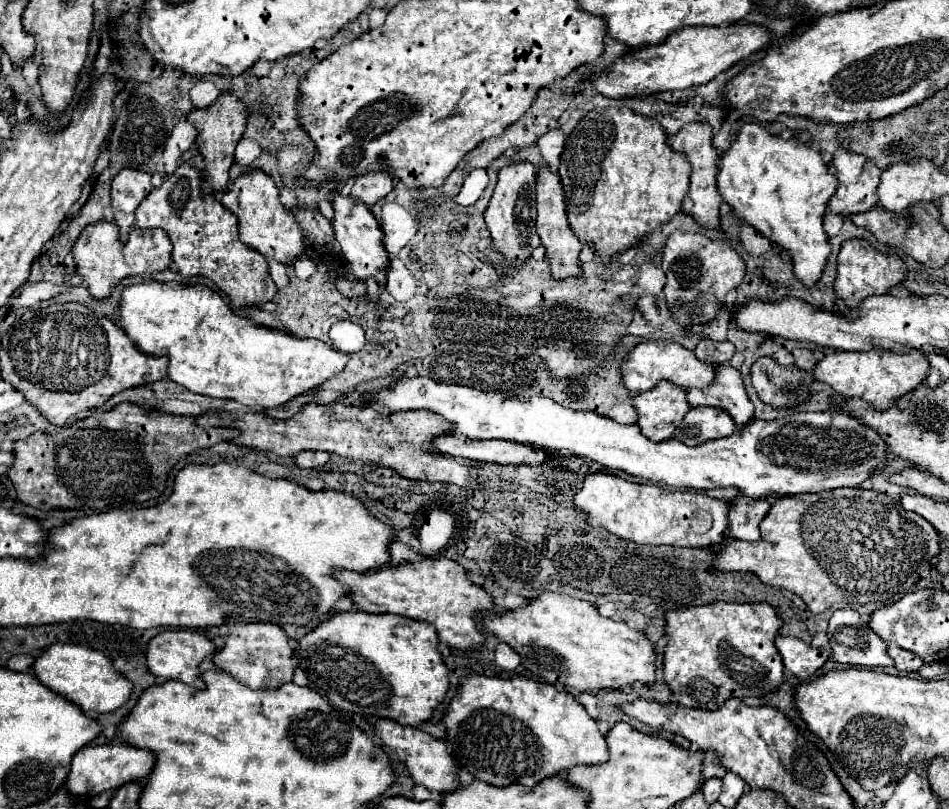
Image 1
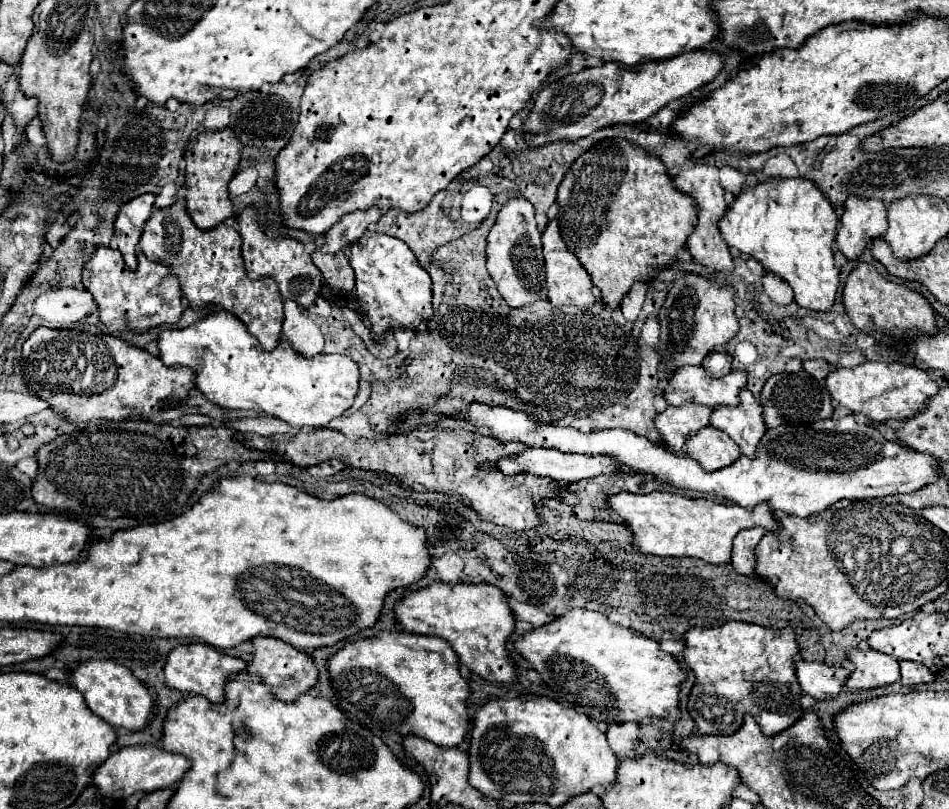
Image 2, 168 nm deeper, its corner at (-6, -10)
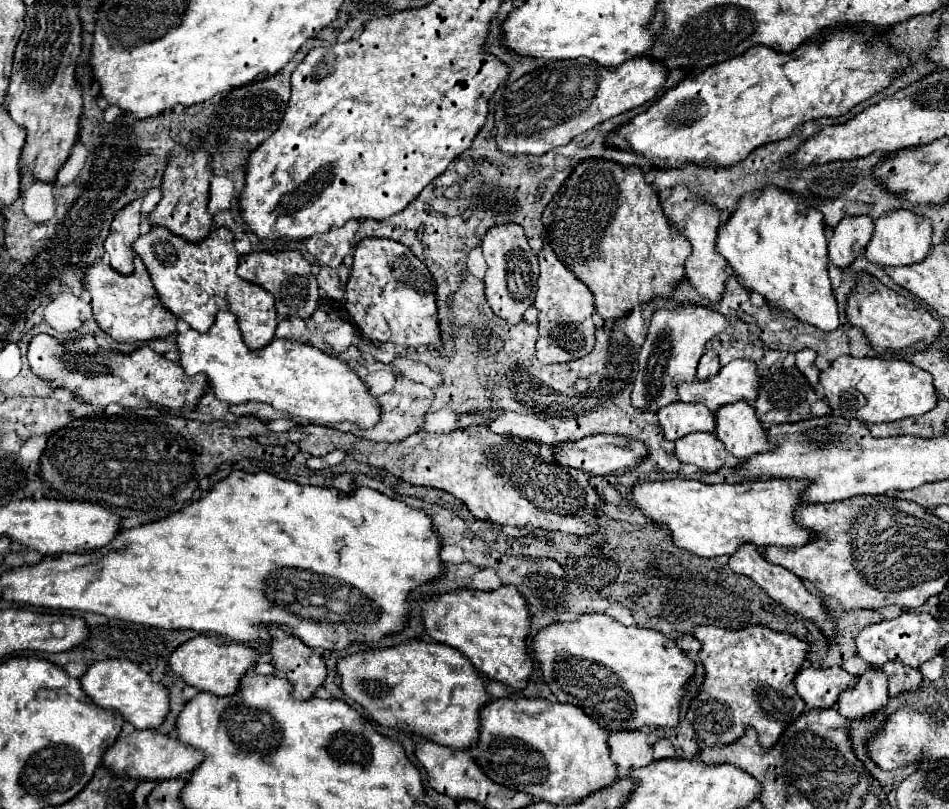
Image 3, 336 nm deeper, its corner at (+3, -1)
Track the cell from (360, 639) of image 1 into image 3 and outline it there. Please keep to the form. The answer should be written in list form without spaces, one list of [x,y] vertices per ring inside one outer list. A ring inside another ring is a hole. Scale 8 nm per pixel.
[[[410,640],[408,644],[396,644],[392,648],[354,652],[350,656],[338,658],[336,674],[340,678],[344,696],[360,704],[366,714],[382,726],[398,728],[402,732],[408,730],[448,748],[468,748],[478,738],[478,710],[488,702],[486,682],[478,678],[478,672],[470,660],[452,646]]]

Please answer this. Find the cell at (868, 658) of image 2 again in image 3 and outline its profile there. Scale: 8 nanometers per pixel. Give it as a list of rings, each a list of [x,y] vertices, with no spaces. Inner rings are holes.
[[[868,668],[852,688],[846,688],[838,700],[838,712],[844,718],[862,718],[888,704],[888,678],[882,668]]]

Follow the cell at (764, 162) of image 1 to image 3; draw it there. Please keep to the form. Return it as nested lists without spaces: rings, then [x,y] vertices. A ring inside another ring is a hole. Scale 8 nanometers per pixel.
[[[764,188],[760,196],[744,196],[736,212],[718,230],[716,250],[730,262],[742,286],[754,290],[792,312],[798,320],[808,322],[824,332],[838,328],[838,310],[828,278],[828,240],[824,234],[824,216],[816,208],[802,212],[800,200],[780,192],[780,188]]]

